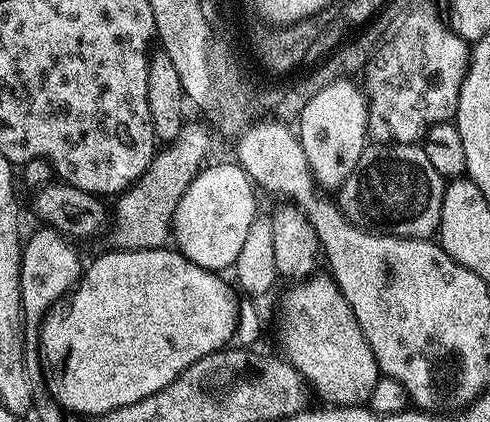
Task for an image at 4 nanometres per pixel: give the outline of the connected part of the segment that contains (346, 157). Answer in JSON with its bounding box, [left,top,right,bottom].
[298,78,370,189]

